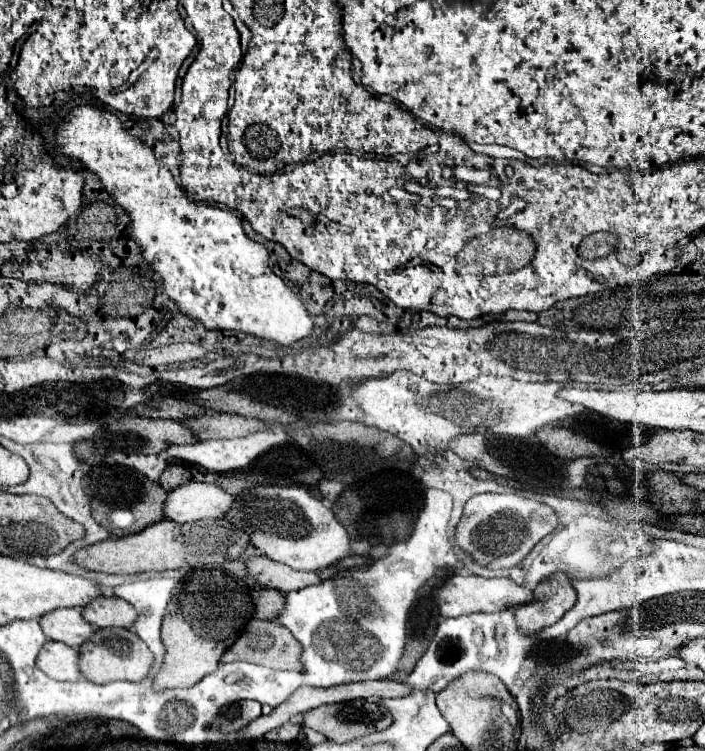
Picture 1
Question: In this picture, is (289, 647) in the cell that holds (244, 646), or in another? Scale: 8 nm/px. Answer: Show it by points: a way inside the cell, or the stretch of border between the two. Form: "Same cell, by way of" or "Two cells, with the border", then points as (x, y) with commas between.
Same cell, by way of (259, 656)

